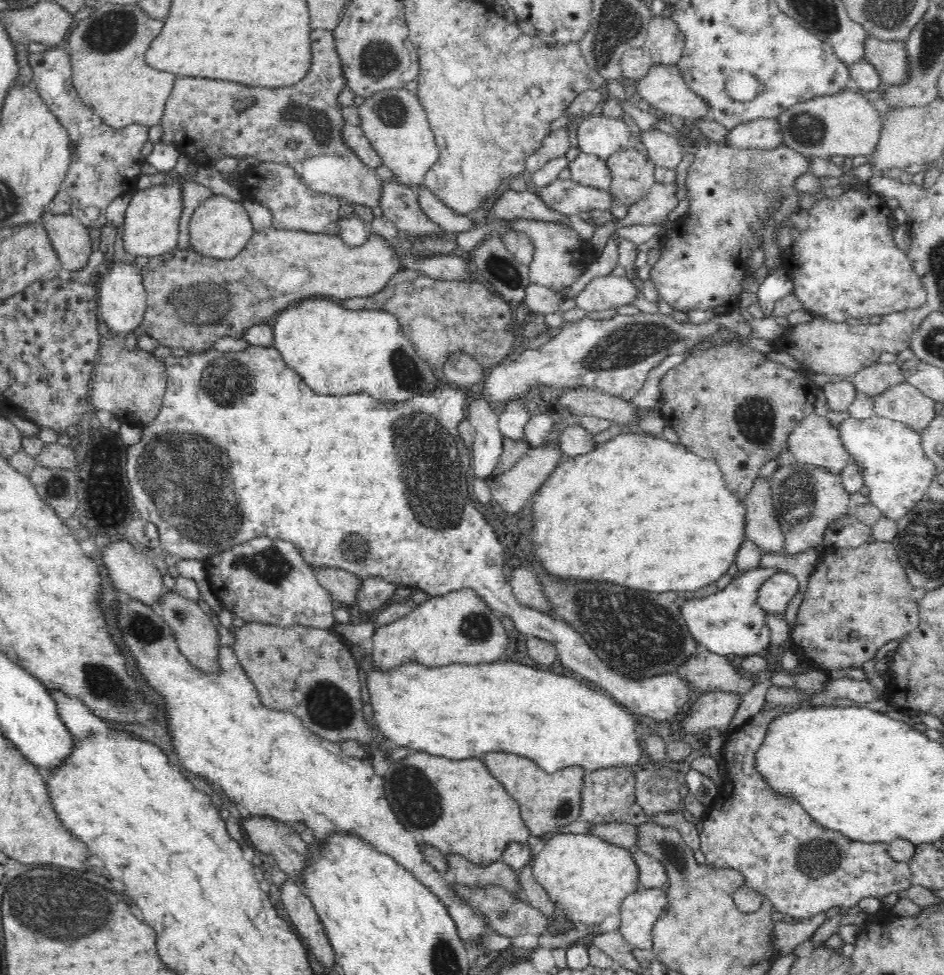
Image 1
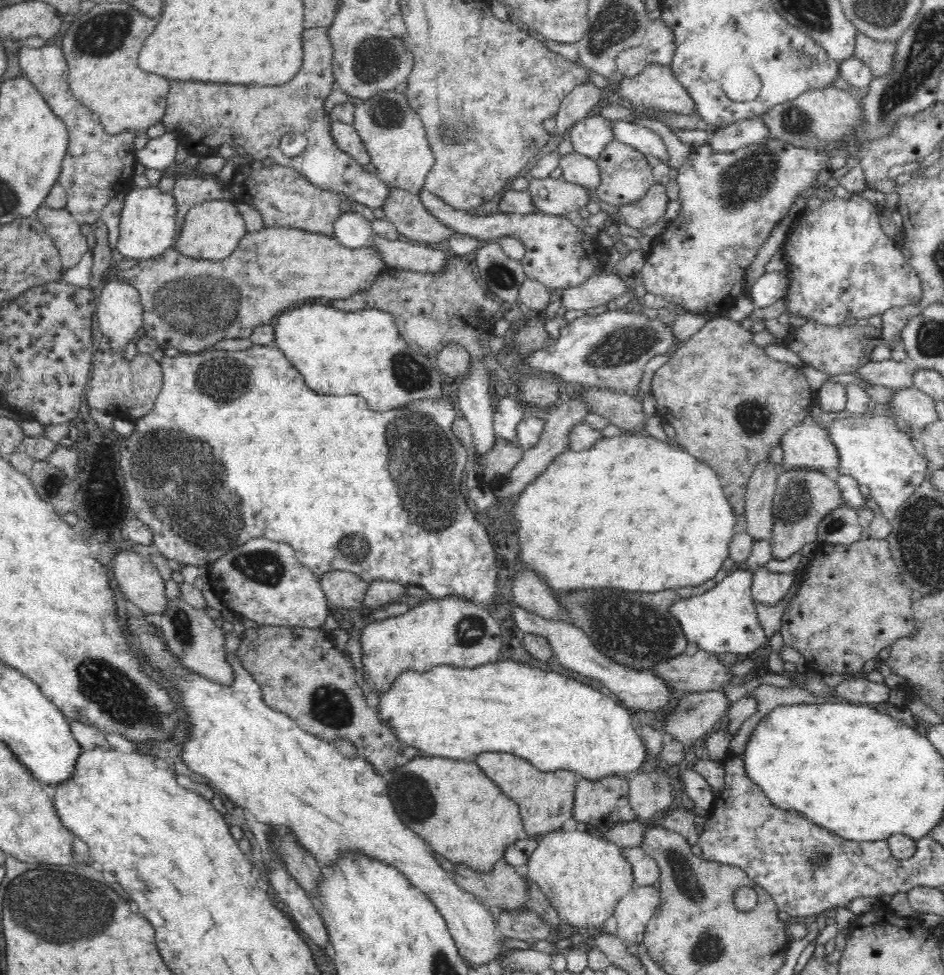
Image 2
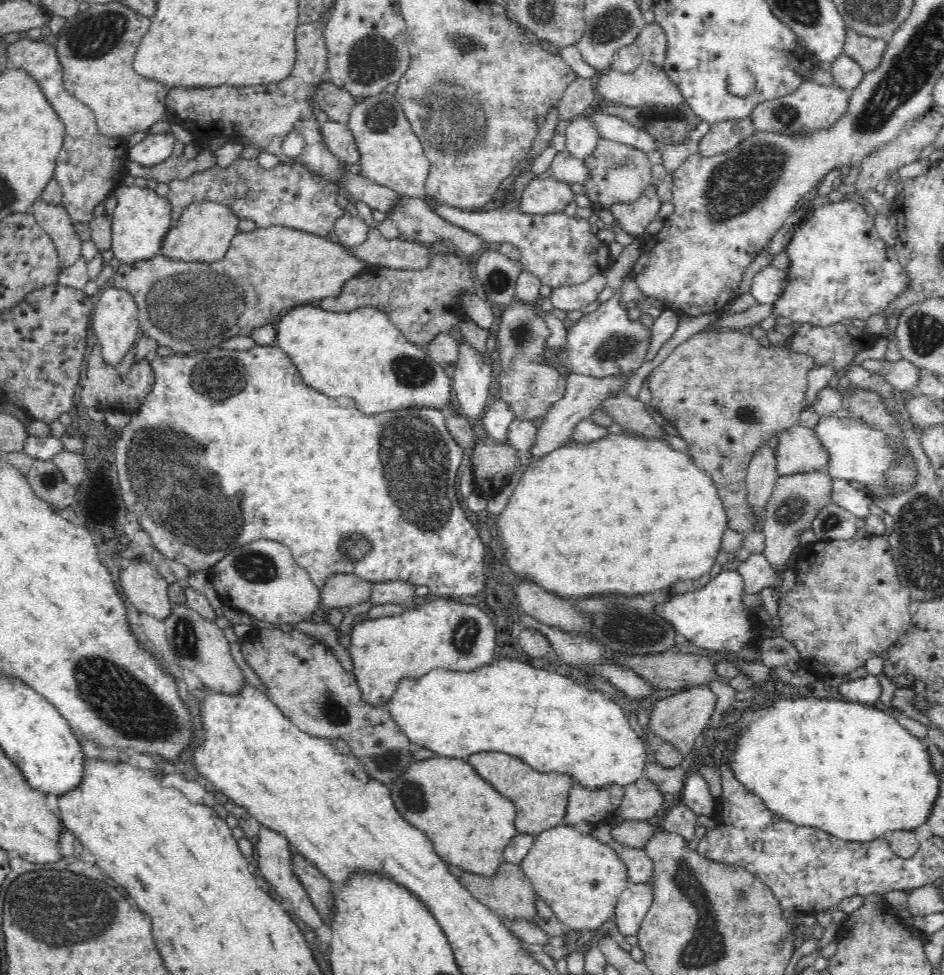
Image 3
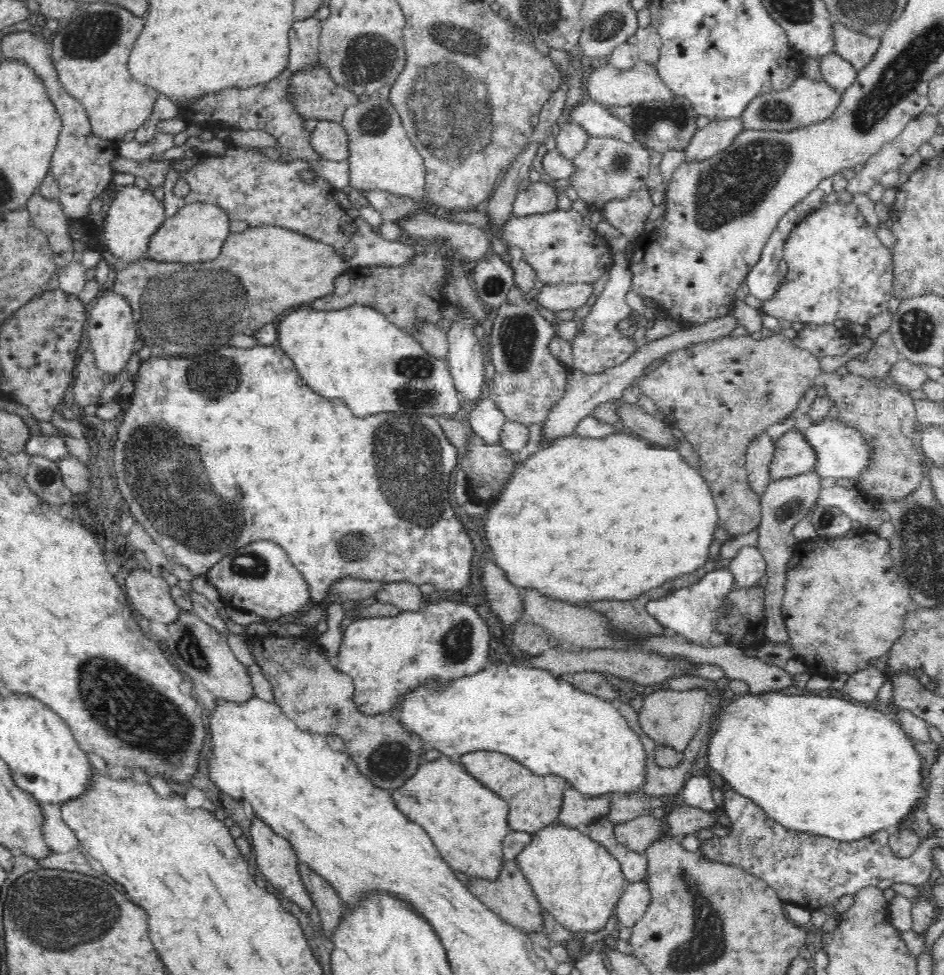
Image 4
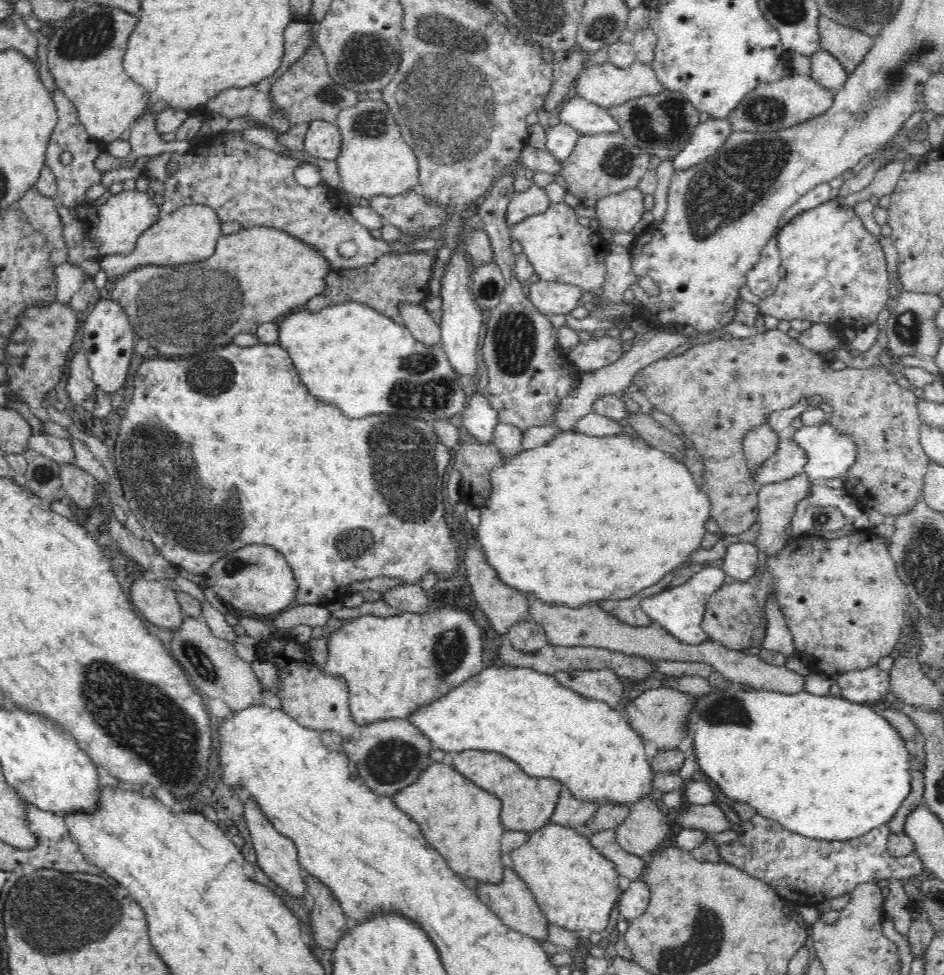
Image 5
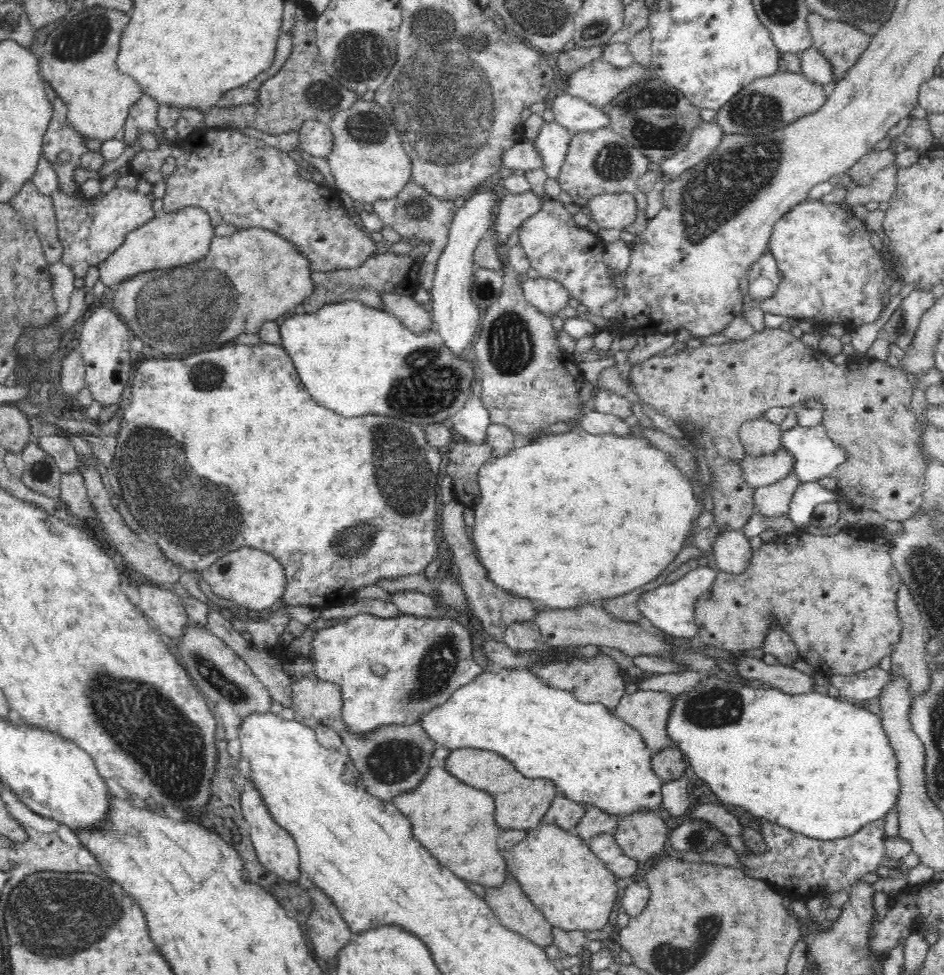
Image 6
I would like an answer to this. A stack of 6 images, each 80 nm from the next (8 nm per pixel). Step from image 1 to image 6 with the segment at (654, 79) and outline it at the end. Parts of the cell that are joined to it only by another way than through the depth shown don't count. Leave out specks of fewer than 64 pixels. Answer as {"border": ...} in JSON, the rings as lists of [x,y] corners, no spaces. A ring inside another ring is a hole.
{"border":[[[598,58],[570,74],[566,92],[602,109],[622,90],[634,86],[642,78],[652,78],[653,73],[650,67],[643,67],[636,62],[620,69]]]}

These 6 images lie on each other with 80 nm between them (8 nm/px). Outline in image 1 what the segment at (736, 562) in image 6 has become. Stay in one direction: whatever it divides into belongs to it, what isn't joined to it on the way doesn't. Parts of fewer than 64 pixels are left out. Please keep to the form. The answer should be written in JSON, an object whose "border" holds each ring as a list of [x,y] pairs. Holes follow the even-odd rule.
{"border":[[[774,573],[758,590],[758,604],[764,612],[785,614],[788,604],[798,592],[798,581],[790,573]]]}

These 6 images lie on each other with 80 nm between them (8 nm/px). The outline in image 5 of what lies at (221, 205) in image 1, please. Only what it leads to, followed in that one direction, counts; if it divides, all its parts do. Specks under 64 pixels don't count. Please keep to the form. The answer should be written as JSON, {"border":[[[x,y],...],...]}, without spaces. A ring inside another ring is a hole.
{"border":[[[186,205],[177,208],[169,215],[162,215],[158,222],[152,223],[142,234],[138,234],[130,251],[106,255],[99,264],[107,275],[107,282],[110,283],[146,265],[174,268],[177,265],[202,262],[214,254],[215,244],[222,235],[222,222],[218,220],[218,216],[215,216],[214,209],[206,205]]]}

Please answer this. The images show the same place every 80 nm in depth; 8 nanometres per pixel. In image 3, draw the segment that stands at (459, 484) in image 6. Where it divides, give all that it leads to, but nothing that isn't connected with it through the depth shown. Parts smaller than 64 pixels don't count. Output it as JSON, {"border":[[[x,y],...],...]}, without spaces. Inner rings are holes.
{"border":[[[476,436],[469,455],[475,491],[495,501],[521,468],[518,451],[507,442],[501,443],[490,436]]]}

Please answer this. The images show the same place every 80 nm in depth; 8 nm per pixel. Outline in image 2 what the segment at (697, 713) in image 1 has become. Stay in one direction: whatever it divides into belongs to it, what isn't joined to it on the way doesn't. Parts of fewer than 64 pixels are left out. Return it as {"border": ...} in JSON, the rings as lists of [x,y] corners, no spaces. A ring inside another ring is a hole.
{"border":[[[722,691],[692,692],[680,697],[673,711],[665,714],[663,729],[669,740],[673,738],[684,745],[685,756],[690,759],[695,755],[692,744],[717,725],[725,723],[729,708],[728,698]]]}

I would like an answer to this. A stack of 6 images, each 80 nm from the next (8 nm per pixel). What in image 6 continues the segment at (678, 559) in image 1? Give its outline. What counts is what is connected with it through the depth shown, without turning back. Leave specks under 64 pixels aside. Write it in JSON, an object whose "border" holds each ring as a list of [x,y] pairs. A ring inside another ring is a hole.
{"border":[[[574,426],[569,431],[562,434],[544,434],[528,445],[519,448],[514,447],[514,450],[510,450],[510,452],[504,456],[493,457],[490,462],[486,462],[486,464],[483,464],[479,469],[478,487],[480,487],[480,495],[482,495],[482,498],[480,498],[480,502],[476,504],[476,508],[474,508],[474,512],[476,512],[476,524],[474,524],[474,536],[472,536],[472,540],[474,540],[474,544],[476,544],[476,554],[478,554],[480,562],[482,562],[484,568],[488,570],[488,579],[492,579],[492,582],[498,585],[498,587],[506,589],[506,591],[516,596],[528,598],[538,606],[548,609],[571,609],[593,603],[599,604],[604,599],[616,598],[634,590],[635,588],[647,585],[648,582],[652,583],[652,580],[655,581],[658,578],[658,574],[660,574],[660,572],[662,572],[662,570],[664,570],[664,568],[666,568],[666,566],[678,556],[678,552],[682,550],[682,544],[686,542],[686,538],[688,538],[688,534],[690,534],[694,522],[698,520],[698,516],[702,514],[703,510],[702,498],[698,499],[694,496],[694,490],[692,489],[692,484],[689,481],[689,478],[687,478],[674,463],[668,460],[668,454],[652,447],[644,437],[634,437],[634,435],[631,434],[618,436],[614,433],[604,433],[600,435],[590,434],[580,426]]]}

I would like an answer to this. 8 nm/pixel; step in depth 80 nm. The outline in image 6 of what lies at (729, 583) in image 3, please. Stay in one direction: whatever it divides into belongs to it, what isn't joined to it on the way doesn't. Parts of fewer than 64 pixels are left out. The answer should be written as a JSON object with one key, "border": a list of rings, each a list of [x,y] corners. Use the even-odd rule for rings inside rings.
{"border":[[[712,566],[696,567],[672,584],[665,583],[644,592],[637,601],[637,607],[644,617],[645,624],[654,625],[669,636],[697,639],[698,625],[694,622],[694,602],[702,596],[702,592],[710,590],[715,572],[716,568]]]}

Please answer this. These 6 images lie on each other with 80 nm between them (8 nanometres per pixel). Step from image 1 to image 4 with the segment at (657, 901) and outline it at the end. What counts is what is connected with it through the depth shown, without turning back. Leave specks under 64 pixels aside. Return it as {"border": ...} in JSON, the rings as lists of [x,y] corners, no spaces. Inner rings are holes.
{"border":[[[646,881],[628,884],[615,908],[618,924],[631,928],[647,911],[651,901],[651,890]]]}

